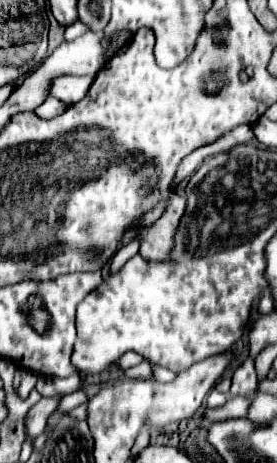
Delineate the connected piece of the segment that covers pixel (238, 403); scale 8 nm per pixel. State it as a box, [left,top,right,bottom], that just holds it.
[203,395,251,425]

